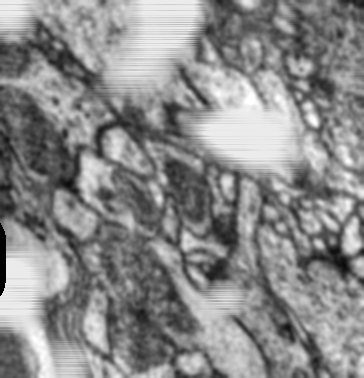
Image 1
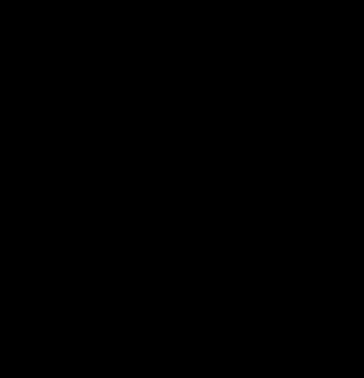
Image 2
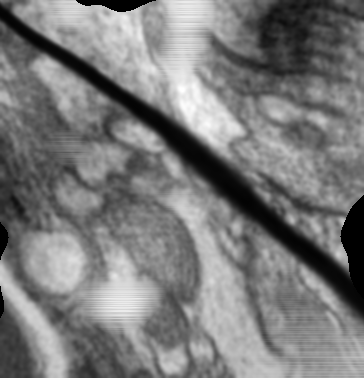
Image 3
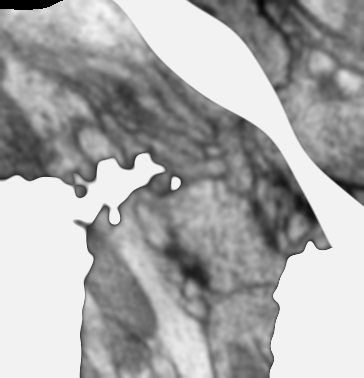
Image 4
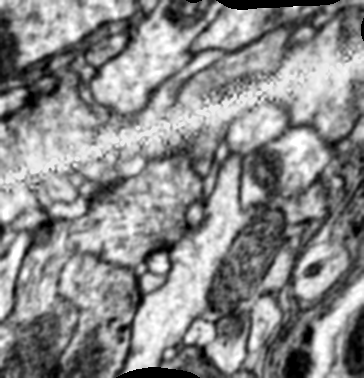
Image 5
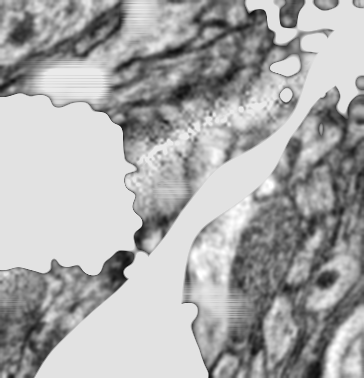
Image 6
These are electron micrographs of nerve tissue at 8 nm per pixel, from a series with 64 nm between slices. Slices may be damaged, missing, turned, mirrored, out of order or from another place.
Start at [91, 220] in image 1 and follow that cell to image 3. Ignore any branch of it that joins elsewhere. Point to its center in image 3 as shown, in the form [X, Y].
[81, 201]

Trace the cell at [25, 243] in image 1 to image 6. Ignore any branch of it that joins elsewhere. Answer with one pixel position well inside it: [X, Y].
[332, 280]

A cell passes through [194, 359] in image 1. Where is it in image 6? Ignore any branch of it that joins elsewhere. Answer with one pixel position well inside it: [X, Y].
[227, 367]

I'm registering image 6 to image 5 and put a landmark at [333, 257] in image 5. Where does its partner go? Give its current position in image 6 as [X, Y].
[352, 265]

